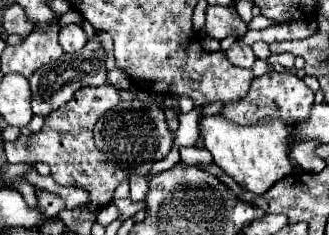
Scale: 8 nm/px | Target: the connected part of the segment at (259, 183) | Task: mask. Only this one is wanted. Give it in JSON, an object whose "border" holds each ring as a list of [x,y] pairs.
{"border":[[[223,116],[201,118],[201,132],[205,136],[205,148],[213,154],[213,162],[231,176],[239,186],[253,194],[265,194],[279,178],[291,174],[289,162],[289,138],[291,130],[283,122],[261,122],[257,126],[239,126]]]}

